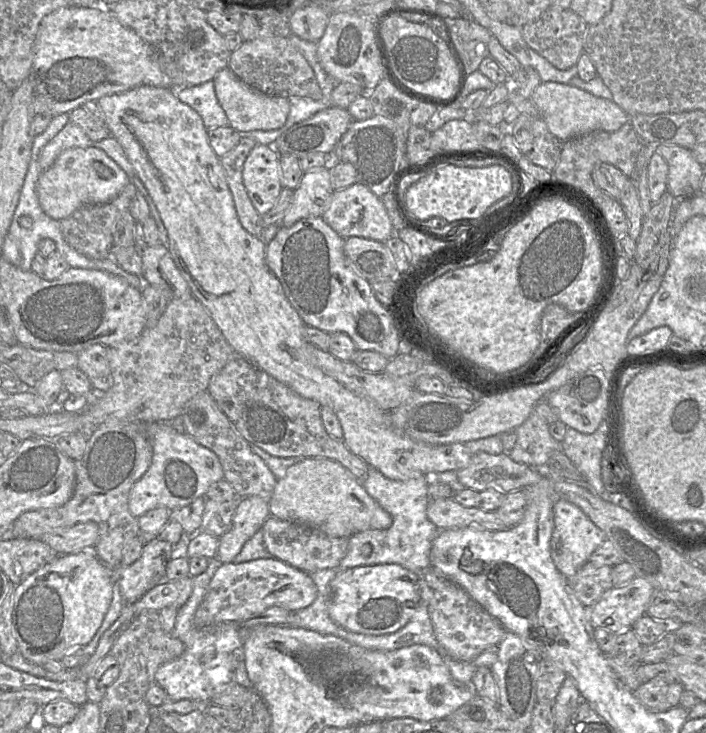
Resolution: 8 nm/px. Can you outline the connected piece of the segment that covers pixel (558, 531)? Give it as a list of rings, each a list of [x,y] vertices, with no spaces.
[[[565,499],[556,500],[554,504],[554,529],[550,541],[551,557],[557,570],[565,579],[573,577],[590,560],[593,552],[605,539],[605,533],[579,507]]]

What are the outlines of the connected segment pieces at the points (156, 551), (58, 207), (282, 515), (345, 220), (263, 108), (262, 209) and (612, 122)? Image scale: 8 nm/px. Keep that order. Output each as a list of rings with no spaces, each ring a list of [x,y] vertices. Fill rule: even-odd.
[[[155,537],[144,544],[140,558],[134,563],[129,566],[119,564],[111,567],[112,581],[116,581],[118,584],[123,599],[127,603],[133,604],[155,586],[167,582],[166,566],[173,556],[173,545]]]
[[[73,147],[64,150],[48,169],[43,170],[38,180],[38,199],[48,216],[62,221],[83,206],[105,204],[115,199],[130,183],[127,173],[103,150],[96,147]]]
[[[303,458],[290,466],[283,478],[278,479],[268,499],[271,516],[316,528],[328,536],[349,538],[369,529],[387,529],[392,525],[392,516],[385,511],[365,490],[358,480],[341,463],[328,458]]]
[[[358,182],[334,191],[331,202],[322,218],[343,238],[358,236],[385,242],[395,234],[382,199],[376,196],[367,186]]]
[[[227,67],[215,75],[213,83],[218,102],[229,120],[229,126],[238,132],[273,130],[285,124],[290,110],[289,99],[266,95],[249,87]]]
[[[255,145],[244,162],[242,178],[252,205],[263,216],[273,208],[283,188],[277,150]]]
[[[542,82],[530,100],[537,107],[549,131],[561,142],[594,131],[617,131],[630,121],[630,116],[613,100],[594,96],[568,84]]]

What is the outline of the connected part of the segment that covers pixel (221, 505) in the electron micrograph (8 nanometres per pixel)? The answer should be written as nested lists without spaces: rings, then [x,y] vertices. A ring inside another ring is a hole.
[[[205,497],[201,529],[220,538],[231,529],[238,502],[219,502]]]

